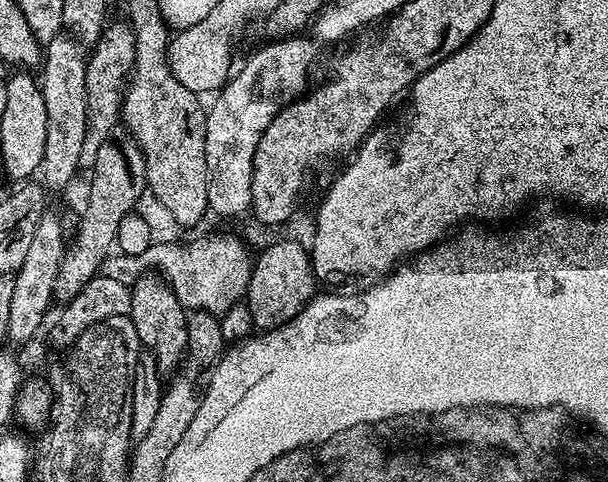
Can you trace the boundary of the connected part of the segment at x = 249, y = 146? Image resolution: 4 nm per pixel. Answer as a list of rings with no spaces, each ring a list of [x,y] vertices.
[[[292,35],[287,39],[276,39],[271,45],[258,49],[242,65],[242,70],[235,72],[226,84],[218,90],[214,101],[205,110],[206,138],[204,139],[204,156],[207,159],[208,205],[209,212],[218,217],[238,217],[249,210],[252,203],[252,171],[256,147],[260,135],[276,119],[282,106],[293,101],[295,97],[307,92],[310,81],[310,68],[318,57],[319,46],[313,40],[305,41],[305,36]]]

